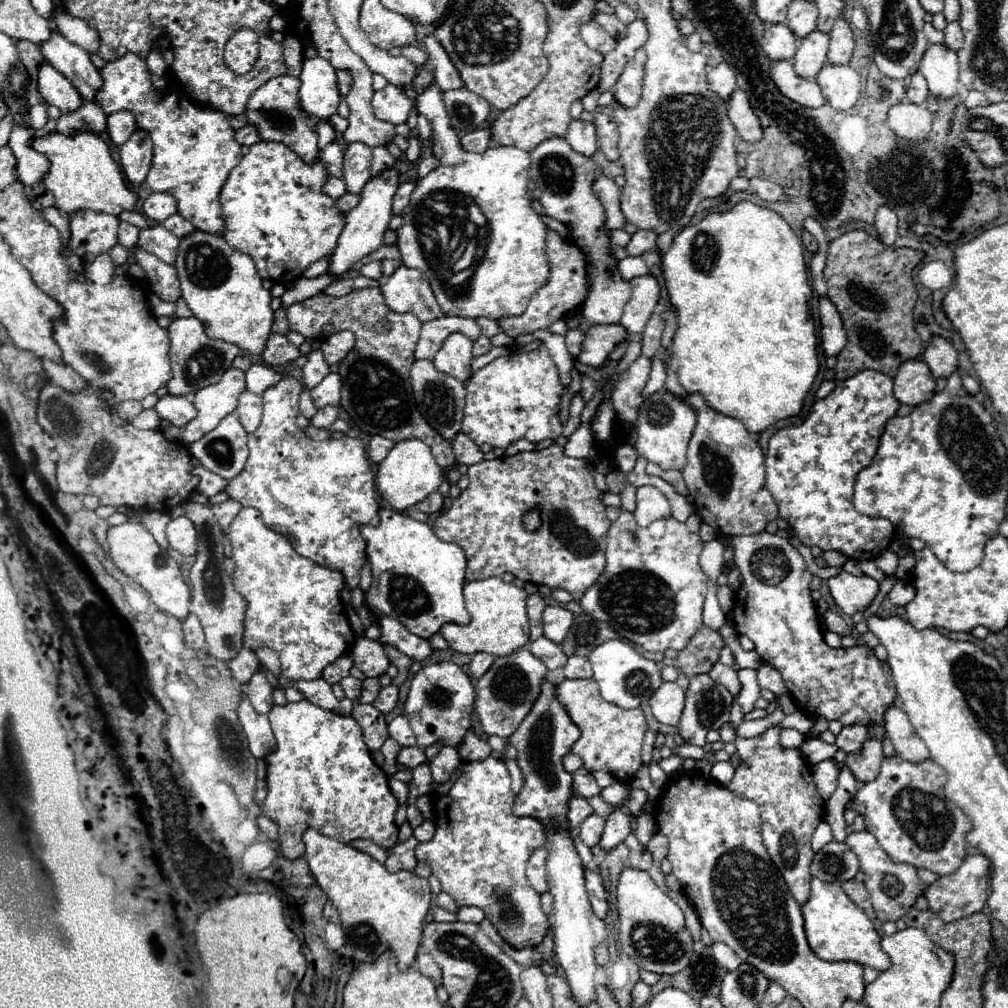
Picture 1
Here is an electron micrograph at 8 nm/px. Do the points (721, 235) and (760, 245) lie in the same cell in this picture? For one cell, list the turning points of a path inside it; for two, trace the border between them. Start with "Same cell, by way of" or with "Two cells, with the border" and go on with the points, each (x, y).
Same cell, by way of (741, 238)

